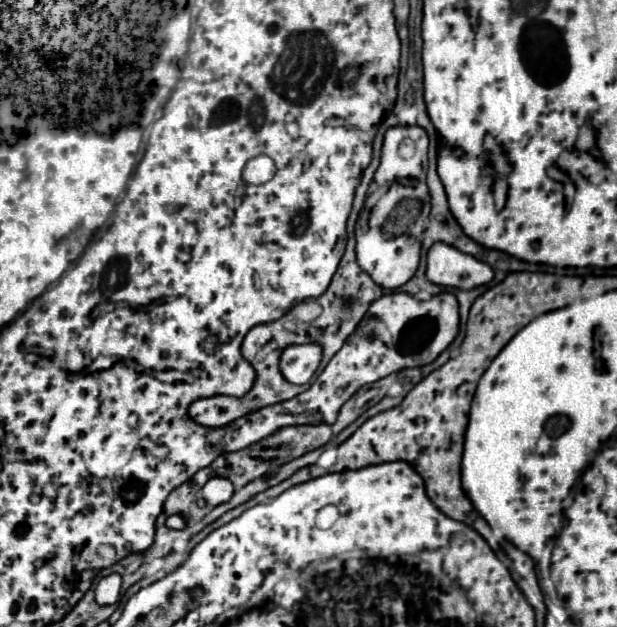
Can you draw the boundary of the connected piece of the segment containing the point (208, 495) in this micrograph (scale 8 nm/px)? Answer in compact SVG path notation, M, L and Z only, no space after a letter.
M212 477L212 479L204 485L204 489L202 489L202 495L204 495L206 503L212 505L212 507L228 501L228 499L232 497L232 493L234 493L232 483L230 483L228 479L222 479L222 477Z

